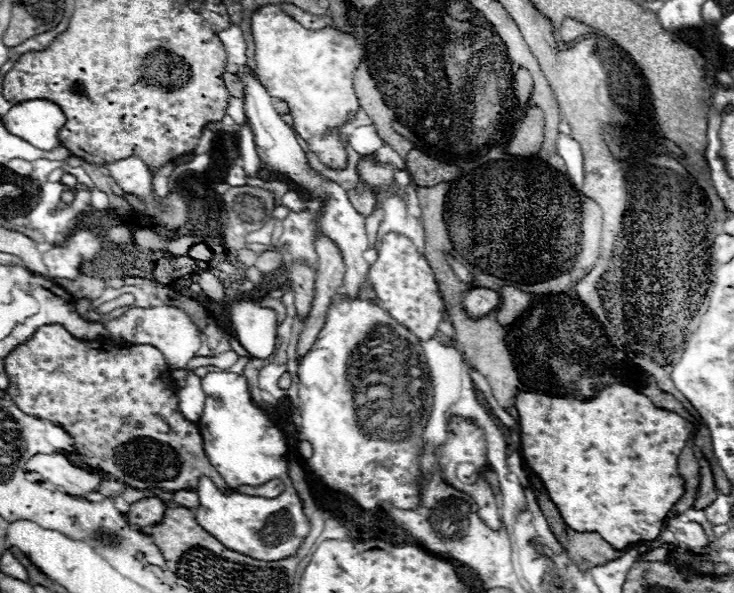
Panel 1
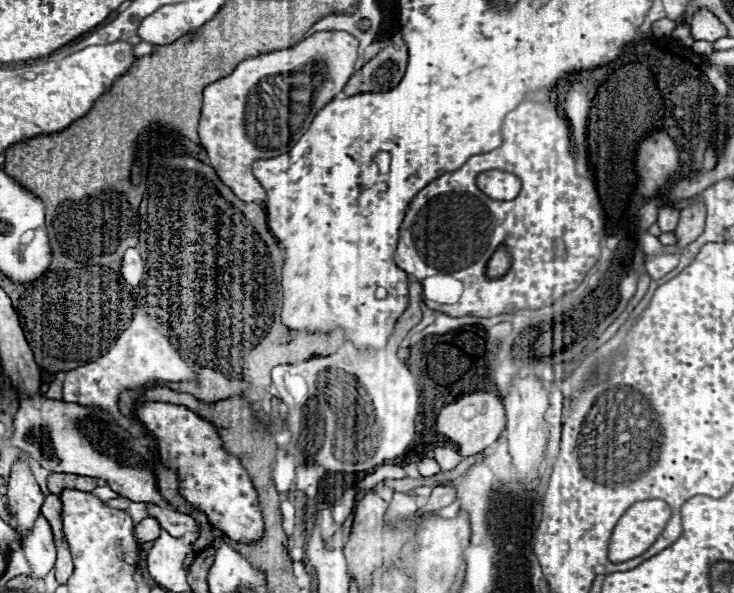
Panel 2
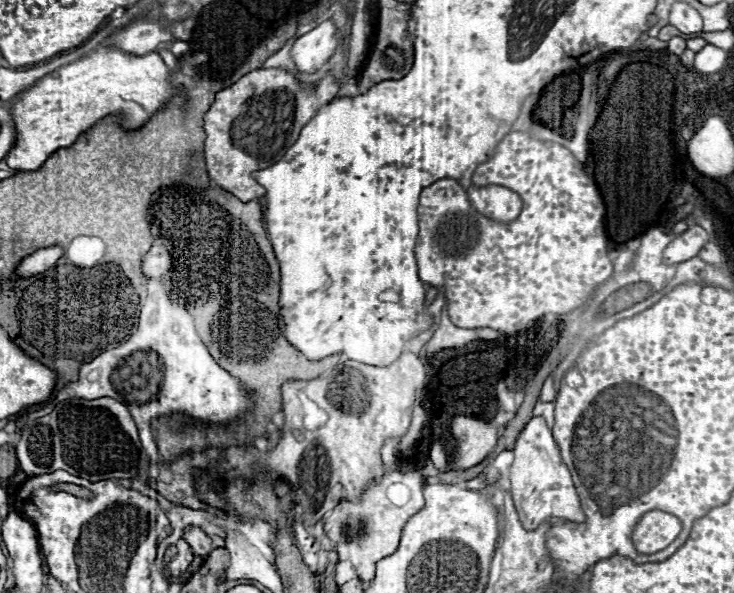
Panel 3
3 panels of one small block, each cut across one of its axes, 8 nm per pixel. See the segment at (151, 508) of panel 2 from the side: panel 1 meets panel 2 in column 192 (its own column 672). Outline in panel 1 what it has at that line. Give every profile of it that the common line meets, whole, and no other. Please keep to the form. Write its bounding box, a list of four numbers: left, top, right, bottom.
[668,518,708,550]

